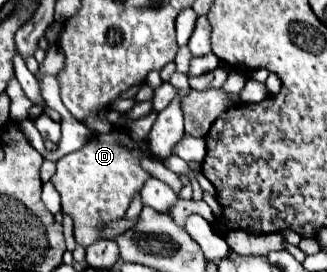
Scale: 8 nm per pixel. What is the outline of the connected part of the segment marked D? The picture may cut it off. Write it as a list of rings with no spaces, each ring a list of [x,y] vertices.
[[[113,128],[109,134],[95,134],[81,150],[71,152],[67,156],[63,156],[57,162],[57,172],[51,178],[55,190],[61,194],[61,208],[63,212],[69,212],[73,216],[75,222],[75,240],[77,244],[81,244],[83,248],[87,248],[89,244],[93,244],[95,240],[99,240],[99,226],[111,222],[111,220],[119,220],[123,218],[125,210],[129,208],[133,196],[137,192],[141,192],[143,184],[151,178],[149,172],[141,166],[143,158],[153,158],[151,150],[149,150],[149,142],[147,140],[133,140],[131,134],[125,128]]]

